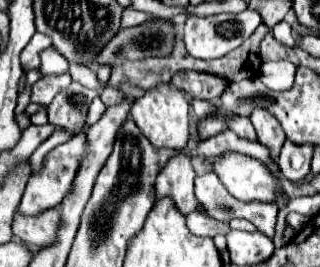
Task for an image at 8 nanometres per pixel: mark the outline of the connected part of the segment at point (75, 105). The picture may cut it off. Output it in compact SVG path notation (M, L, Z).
M71 82L65 90L61 90L53 102L47 106L49 122L55 126L65 126L75 134L81 132L81 124L87 116L87 108L93 98L97 98L97 90L89 90L79 82Z

